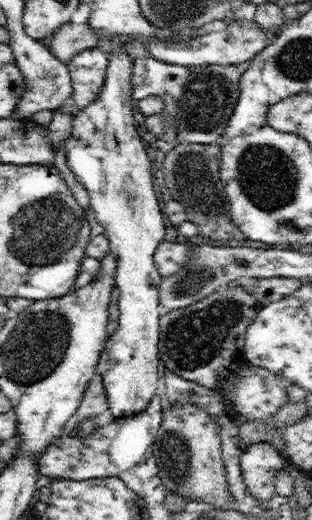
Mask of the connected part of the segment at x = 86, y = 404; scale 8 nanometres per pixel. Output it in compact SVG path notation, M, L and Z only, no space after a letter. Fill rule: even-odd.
M96 372L89 381L77 412L63 424L63 432L61 434L63 436L69 435L81 421L86 418L95 418L95 416L105 412L107 408L109 408L108 398L103 386L102 376Z

